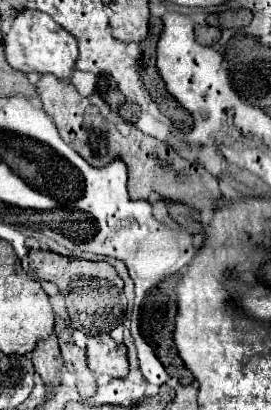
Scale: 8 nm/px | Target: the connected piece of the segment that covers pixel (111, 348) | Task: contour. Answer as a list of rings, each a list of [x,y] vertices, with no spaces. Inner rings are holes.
[[[108,333],[88,337],[88,367],[94,373],[104,373],[110,377],[124,377],[128,373],[126,347],[118,345]]]

